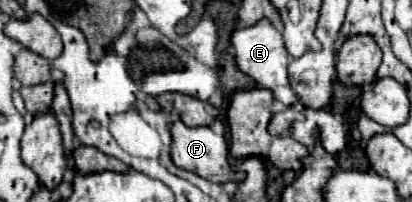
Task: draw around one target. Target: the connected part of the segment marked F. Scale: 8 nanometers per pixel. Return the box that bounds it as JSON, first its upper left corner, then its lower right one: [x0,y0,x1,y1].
[172,122,240,184]

